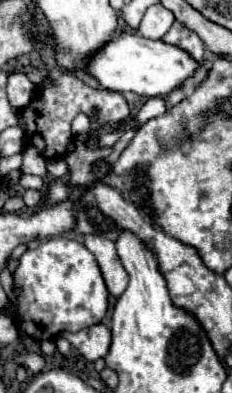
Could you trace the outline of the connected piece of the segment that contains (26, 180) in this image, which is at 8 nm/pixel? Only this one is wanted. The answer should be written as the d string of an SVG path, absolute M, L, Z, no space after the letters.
M23 174L18 183L24 189L36 189L36 190L40 190L44 185L44 181L40 176L30 174Z

